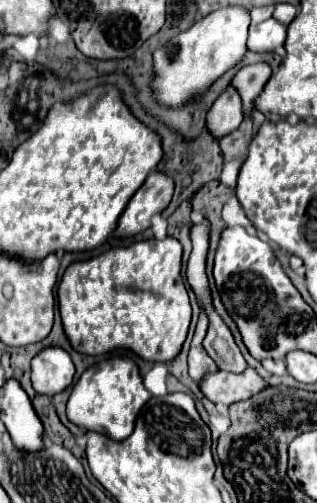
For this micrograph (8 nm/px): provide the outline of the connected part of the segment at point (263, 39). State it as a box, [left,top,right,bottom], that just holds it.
[248,18,286,54]

